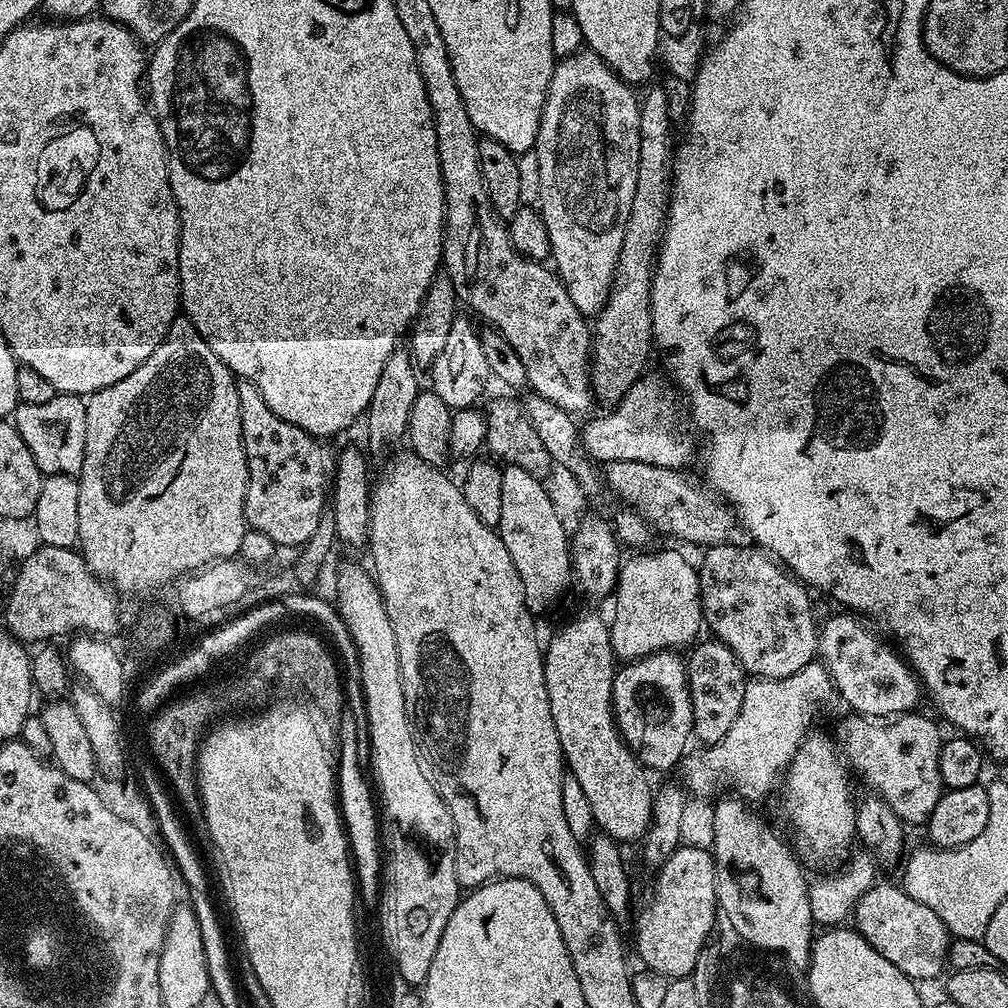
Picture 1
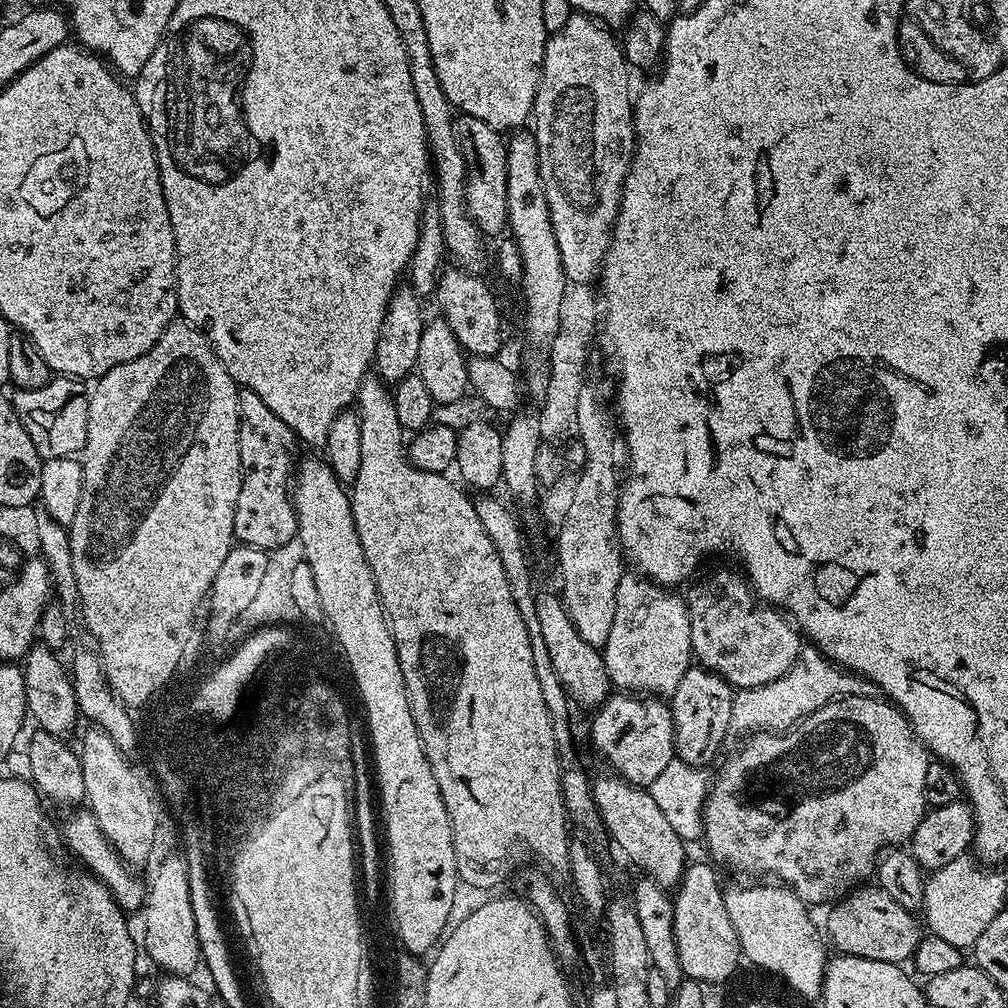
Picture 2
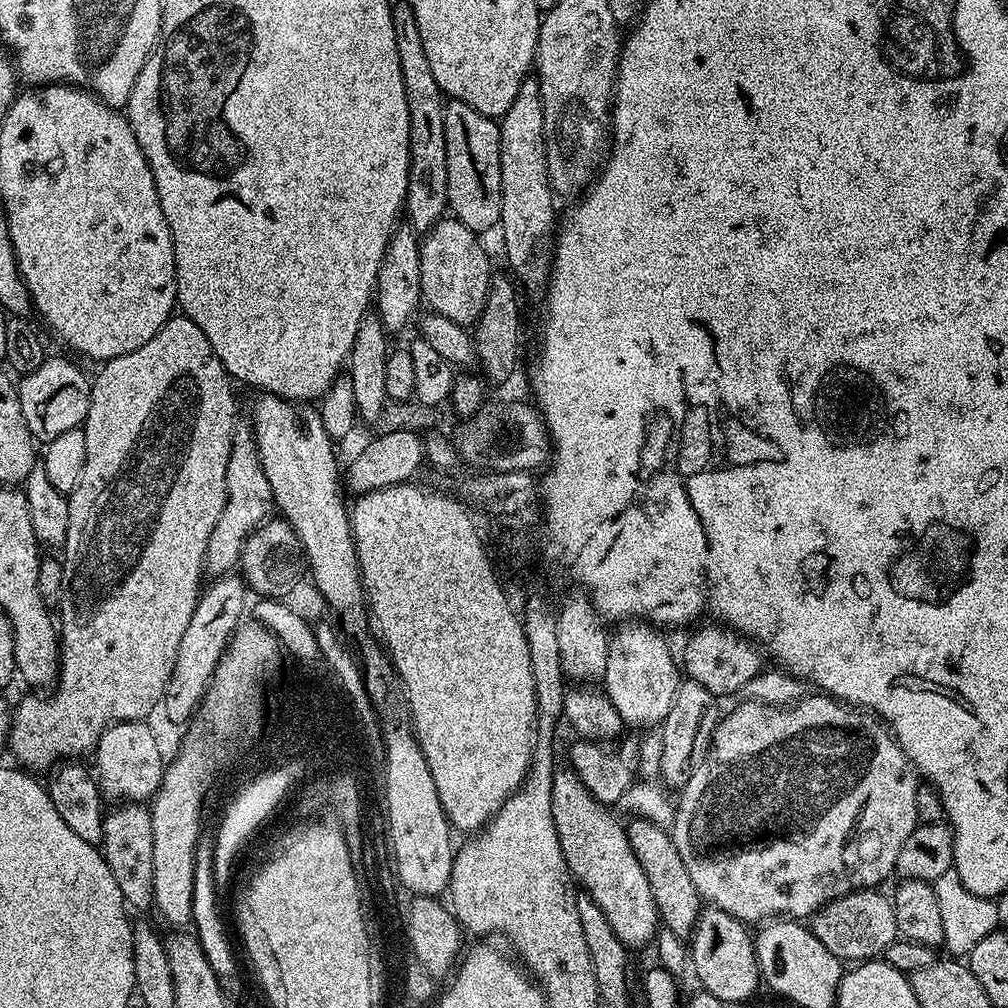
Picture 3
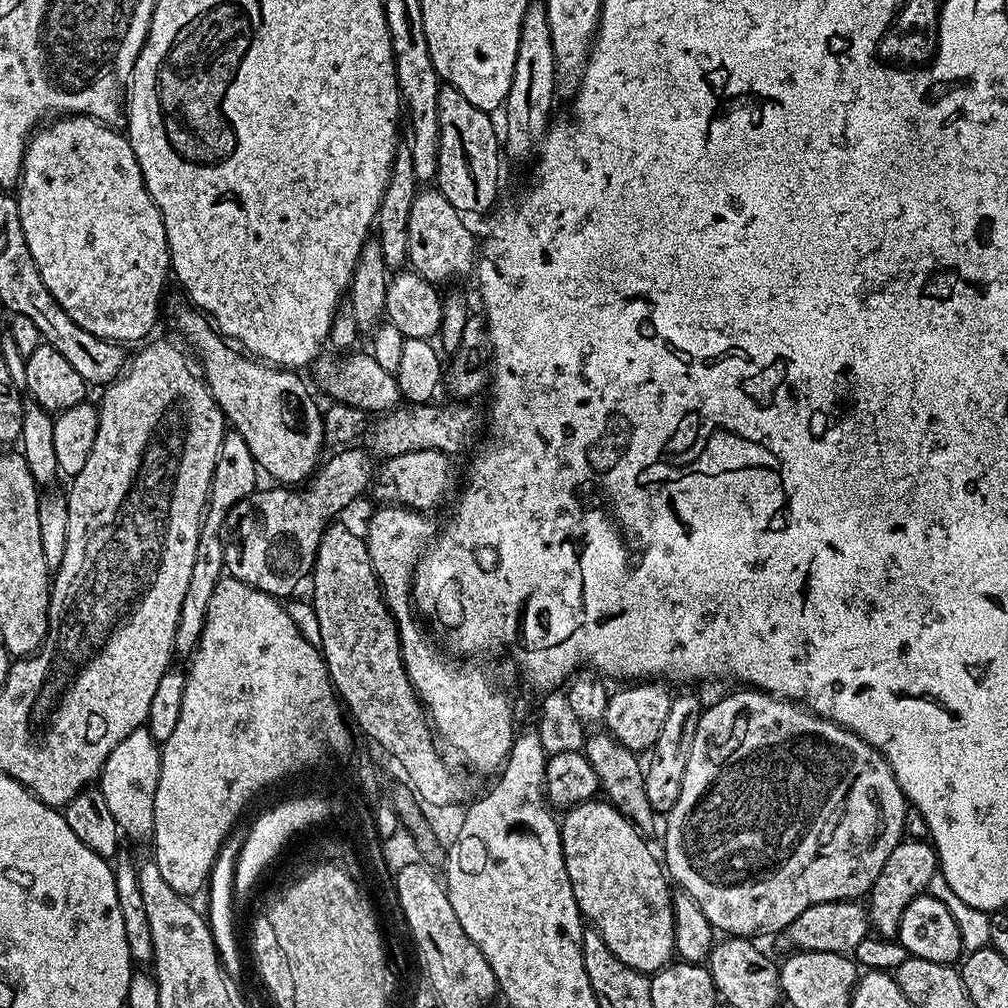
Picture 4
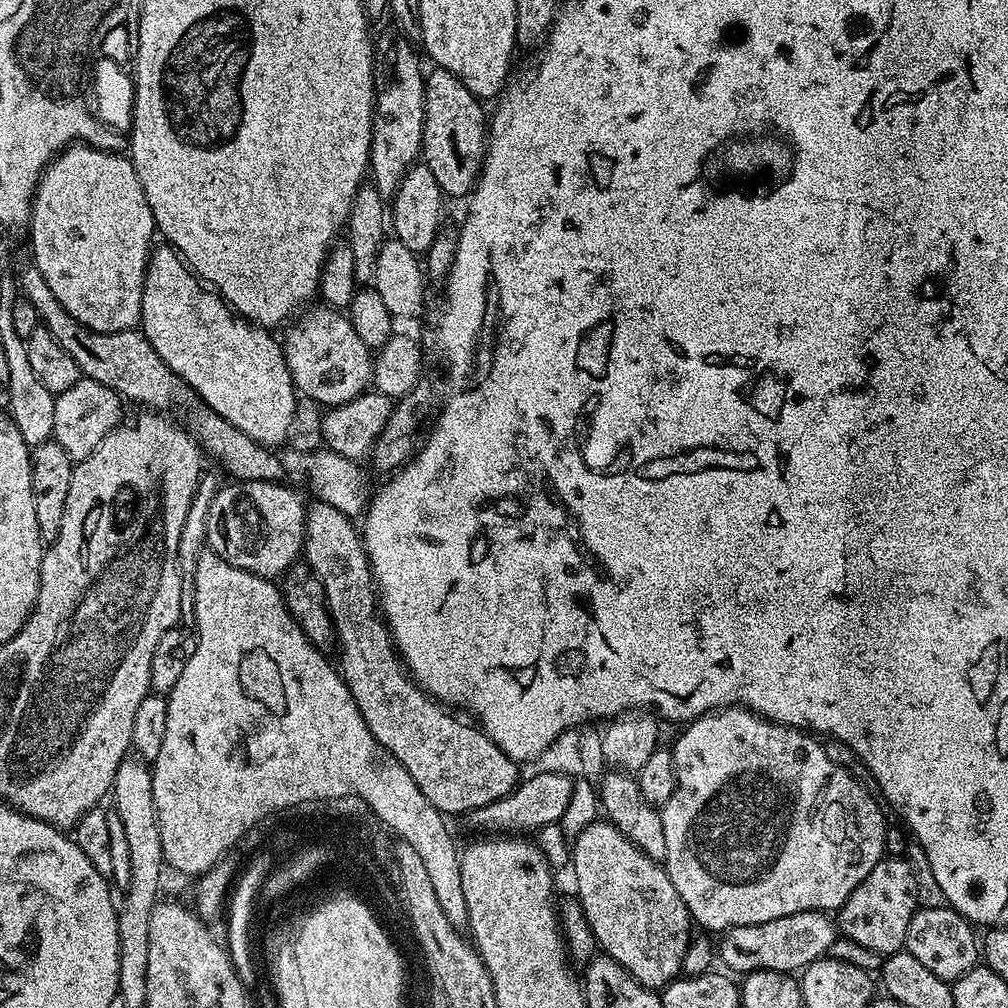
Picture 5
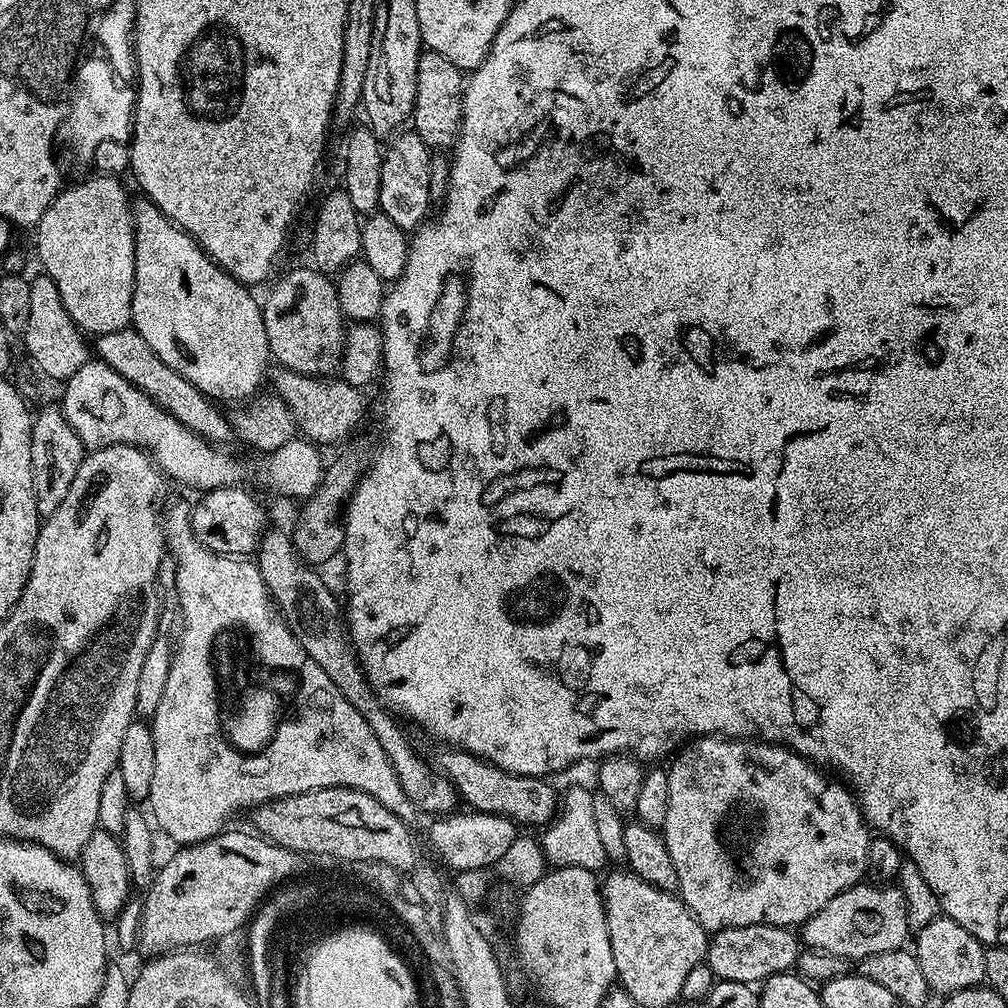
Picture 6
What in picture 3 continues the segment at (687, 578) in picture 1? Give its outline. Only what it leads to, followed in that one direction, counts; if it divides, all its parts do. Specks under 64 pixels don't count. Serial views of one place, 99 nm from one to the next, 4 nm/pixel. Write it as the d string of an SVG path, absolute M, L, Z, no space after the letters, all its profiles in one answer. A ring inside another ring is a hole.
M624 622L617 632L611 633L606 658L606 674L602 691L614 702L614 710L624 719L625 725L636 728L652 728L664 723L670 714L670 702L674 702L674 690L682 679L678 660L668 649L668 640L659 627L648 622Z

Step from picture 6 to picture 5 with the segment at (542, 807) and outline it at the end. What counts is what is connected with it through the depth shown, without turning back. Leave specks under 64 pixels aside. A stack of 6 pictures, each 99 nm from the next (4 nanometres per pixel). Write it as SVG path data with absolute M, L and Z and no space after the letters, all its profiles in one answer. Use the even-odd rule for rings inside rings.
M311 501L305 507L303 555L308 567L324 586L325 604L335 626L337 645L340 648L338 668L347 688L351 690L367 728L381 746L402 762L422 794L426 795L439 812L467 814L478 806L486 806L490 802L506 798L515 792L521 781L521 765L510 759L479 727L455 720L451 716L453 713L445 705L433 700L411 677L379 611L368 552L364 548L363 537L357 525L355 528L353 524L355 523L351 517L342 514L329 503Z

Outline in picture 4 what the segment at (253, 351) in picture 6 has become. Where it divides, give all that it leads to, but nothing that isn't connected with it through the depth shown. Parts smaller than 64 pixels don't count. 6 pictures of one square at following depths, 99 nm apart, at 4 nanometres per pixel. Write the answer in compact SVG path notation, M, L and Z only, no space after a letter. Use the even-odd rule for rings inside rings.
M187 311L180 312L176 316L177 326L184 328L185 341L183 340L183 343L185 345L192 344L193 350L200 352L201 365L199 364L199 367L206 377L208 389L218 402L218 406L223 408L225 421L235 431L240 432L242 438L248 440L250 454L256 456L257 469L261 473L272 472L273 478L276 479L273 481L276 482L307 481L313 475L314 465L321 459L322 408L312 401L310 393L304 392L304 380L300 377L303 375L290 374L289 369L286 368L265 366L261 361L249 358L240 350L232 352L233 345L226 342L225 337L219 335L215 327L210 326L209 321L202 318L199 311Z

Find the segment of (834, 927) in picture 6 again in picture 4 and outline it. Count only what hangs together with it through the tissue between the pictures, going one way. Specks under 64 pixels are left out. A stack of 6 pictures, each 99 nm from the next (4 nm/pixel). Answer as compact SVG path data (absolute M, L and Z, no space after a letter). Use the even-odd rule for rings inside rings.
M904 838L894 850L890 850L882 874L874 882L872 891L866 897L866 911L875 935L881 938L892 938L899 933L902 910L914 898L925 895L930 878L938 875L938 861L935 847L924 838Z

